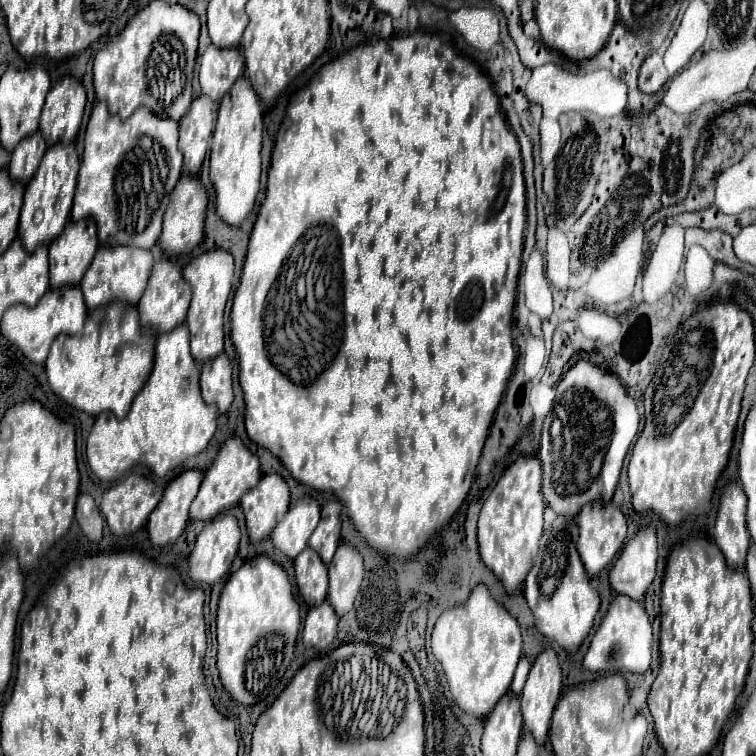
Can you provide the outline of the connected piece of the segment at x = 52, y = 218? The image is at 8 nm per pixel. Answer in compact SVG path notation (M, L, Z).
M60 141L52 147L48 147L48 151L44 153L36 173L32 175L32 179L26 185L24 205L20 211L18 235L28 251L32 251L36 245L52 243L60 235L64 225L68 223L72 197L74 197L74 189L76 189L78 167L80 167L80 161L78 161L76 147L72 143L66 145Z

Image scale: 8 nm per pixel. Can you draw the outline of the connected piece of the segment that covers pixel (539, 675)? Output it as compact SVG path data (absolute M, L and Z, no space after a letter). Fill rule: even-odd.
M554 649L542 651L530 669L520 701L524 711L524 729L530 731L536 743L544 743L552 719L554 705L562 693L562 671Z

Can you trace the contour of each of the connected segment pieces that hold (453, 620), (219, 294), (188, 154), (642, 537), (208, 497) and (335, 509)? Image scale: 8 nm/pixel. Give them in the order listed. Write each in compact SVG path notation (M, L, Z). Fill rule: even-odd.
M480 583L472 589L466 603L446 609L438 617L430 647L446 673L456 705L468 715L484 719L500 695L510 689L516 663L522 655L522 635L518 621L498 605L488 587Z
M214 249L192 259L184 269L184 279L192 285L192 301L186 317L190 329L190 351L192 357L202 363L204 359L214 359L224 351L224 307L232 289L234 259L224 249Z
M204 95L194 97L188 113L180 121L180 151L184 153L184 173L198 175L204 155L210 149L210 137L214 131L212 109Z
M652 525L642 527L626 541L614 567L610 569L610 585L616 593L642 599L656 575L656 531Z
M232 437L232 439L224 441L224 445L220 447L214 463L204 473L204 481L200 485L200 491L198 491L196 499L192 501L192 507L190 507L190 519L210 521L216 515L224 513L226 509L230 509L232 505L236 505L240 501L244 491L256 487L260 477L262 477L262 473L260 473L258 457L254 453L250 453L238 437Z
M332 497L330 501L326 501L322 507L320 523L308 541L308 545L322 557L326 565L332 561L334 551L340 543L340 511L342 505L338 499Z

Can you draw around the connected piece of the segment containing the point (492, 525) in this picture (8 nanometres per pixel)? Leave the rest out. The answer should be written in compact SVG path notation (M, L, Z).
M520 455L516 461L502 473L496 487L488 495L480 519L478 519L478 545L484 565L502 581L508 593L516 591L528 571L530 561L534 559L542 535L542 513L544 497L540 491L542 485L542 467L536 455Z

